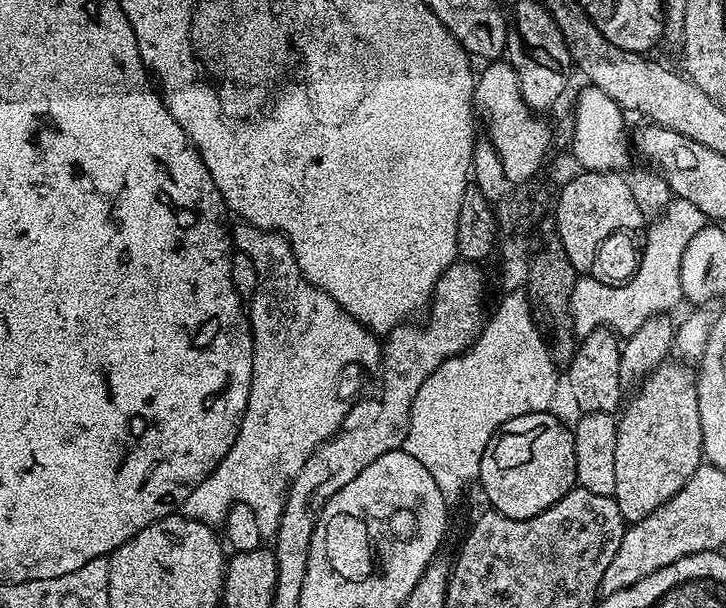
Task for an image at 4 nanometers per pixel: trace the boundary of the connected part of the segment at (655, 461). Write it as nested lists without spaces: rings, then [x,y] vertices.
[[[661,362],[649,376],[644,377],[639,387],[631,393],[633,396],[629,400],[627,397],[626,403],[623,405],[622,411],[618,416],[616,426],[618,447],[614,449],[614,490],[616,491],[614,499],[618,502],[618,510],[626,522],[635,522],[646,518],[648,514],[654,510],[658,510],[658,506],[662,506],[670,498],[674,498],[674,494],[678,494],[678,490],[682,490],[682,486],[686,486],[690,474],[694,474],[694,470],[698,470],[698,466],[704,460],[704,439],[702,438],[702,422],[700,421],[700,390],[697,373],[693,369],[691,372],[684,364],[668,363]]]

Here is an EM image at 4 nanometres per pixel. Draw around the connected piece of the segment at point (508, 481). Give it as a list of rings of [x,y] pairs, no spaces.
[[[551,411],[531,412],[530,414],[522,414],[518,418],[510,418],[510,422],[506,422],[501,426],[498,435],[489,444],[488,449],[484,451],[484,457],[480,463],[480,474],[478,484],[484,487],[484,496],[489,500],[491,507],[497,512],[506,514],[506,518],[534,518],[534,514],[542,514],[542,510],[546,510],[550,506],[554,506],[554,502],[558,502],[568,491],[576,484],[576,459],[574,458],[574,438],[572,432],[559,420],[558,417],[552,416]]]

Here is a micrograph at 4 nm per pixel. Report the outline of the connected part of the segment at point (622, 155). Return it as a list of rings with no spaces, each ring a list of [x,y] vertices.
[[[584,86],[576,100],[576,113],[570,116],[572,130],[572,156],[581,169],[589,172],[624,170],[630,156],[630,132],[624,129],[625,113],[602,90]]]

